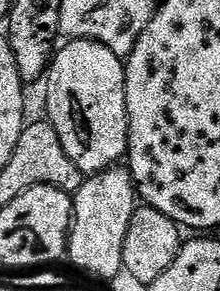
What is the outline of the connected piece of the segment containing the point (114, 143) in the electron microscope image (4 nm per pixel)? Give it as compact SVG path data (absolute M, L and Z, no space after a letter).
M71 39L63 42L54 52L54 60L46 72L45 118L56 129L64 153L82 170L83 176L95 175L110 167L119 166L128 155L128 97L126 96L126 65L108 45L91 39Z

